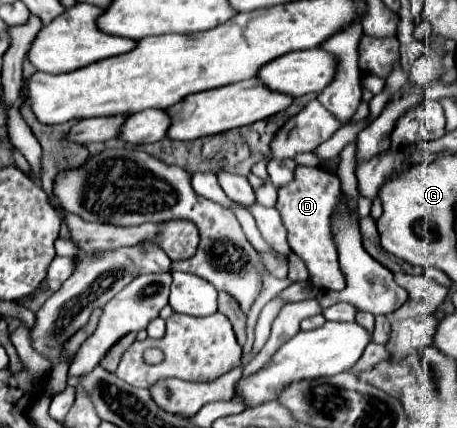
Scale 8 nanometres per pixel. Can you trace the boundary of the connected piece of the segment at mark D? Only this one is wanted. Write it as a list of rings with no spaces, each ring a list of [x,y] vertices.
[[[297,165],[293,183],[279,187],[279,199],[275,209],[281,213],[283,225],[287,229],[287,243],[291,251],[305,263],[309,271],[309,281],[323,291],[345,289],[345,275],[339,267],[337,245],[333,243],[333,213],[341,197],[339,177],[323,167],[303,167]]]

